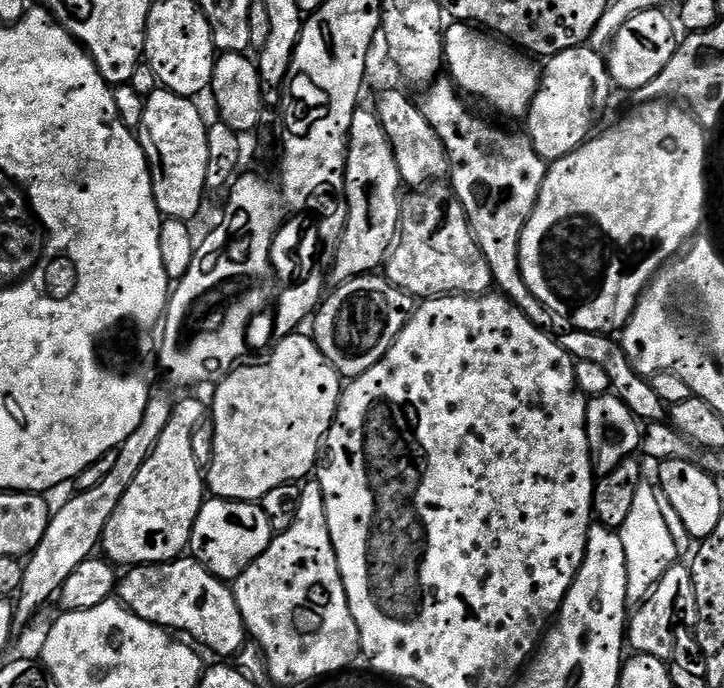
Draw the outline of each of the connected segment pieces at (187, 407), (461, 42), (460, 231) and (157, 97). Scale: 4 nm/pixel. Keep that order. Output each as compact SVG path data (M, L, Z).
M200 400L175 401L158 446L142 462L142 470L138 470L130 490L118 502L118 510L106 522L102 552L113 565L164 564L185 555L192 542L198 510L206 499L206 476L194 459L193 445L194 430L205 420L205 401L204 404Z
M452 22L444 30L444 58L447 69L452 70L451 77L469 97L485 100L504 116L527 117L540 89L542 72L531 64L533 61L519 47L471 23Z
M436 186L431 190L420 190L412 200L412 209L407 209L398 243L386 261L387 280L413 298L431 298L433 296L482 296L491 293L494 288L490 262L486 262L486 254L482 252L476 234L472 231L472 223L462 202L448 186Z
M162 87L157 88L156 92L147 96L144 101L142 128L143 131L148 131L147 143L158 165L154 198L158 202L161 217L170 220L195 221L195 216L204 204L204 196L206 197L206 170L210 162L208 124L196 103L195 99L179 96Z

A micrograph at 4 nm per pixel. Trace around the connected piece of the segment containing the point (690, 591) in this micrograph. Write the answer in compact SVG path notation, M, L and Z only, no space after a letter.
M683 562L673 564L671 570L656 583L656 588L637 612L640 613L637 616L635 613L631 617L626 629L626 640L631 651L642 656L653 656L665 662L671 661L675 652L676 633L681 628L689 627L697 619L696 587L691 567Z

